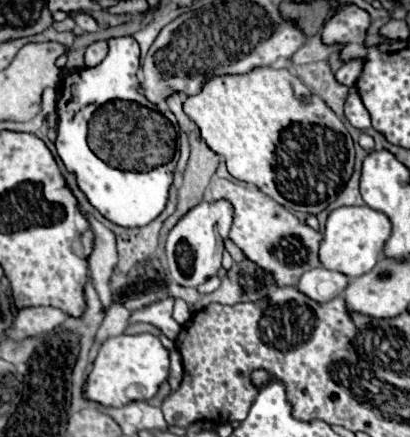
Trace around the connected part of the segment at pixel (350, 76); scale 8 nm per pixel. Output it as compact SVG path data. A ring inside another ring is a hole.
M349 59L337 73L335 73L335 79L347 87L351 87L353 83L357 83L361 71L363 71L363 65L365 65L365 59Z

